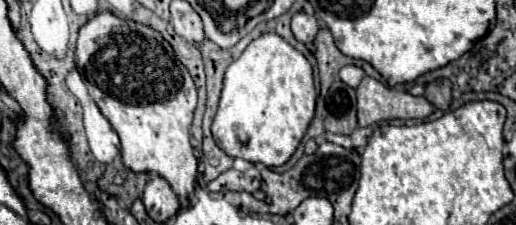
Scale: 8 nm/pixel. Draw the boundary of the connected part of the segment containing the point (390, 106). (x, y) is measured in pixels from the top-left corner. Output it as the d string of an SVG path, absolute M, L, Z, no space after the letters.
M365 76L357 86L357 118L359 126L371 126L381 120L423 120L433 106L423 96L393 90L383 82Z

